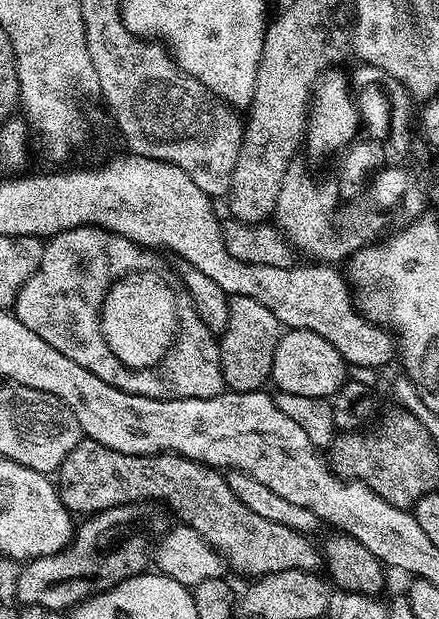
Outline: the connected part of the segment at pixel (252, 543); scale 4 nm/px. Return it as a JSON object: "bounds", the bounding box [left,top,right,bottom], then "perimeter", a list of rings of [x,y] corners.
{"bounds":[56,439,323,575],"perimeter":[[[83,439],[76,443],[76,447],[72,447],[72,451],[68,451],[68,455],[62,461],[62,466],[56,471],[56,488],[60,499],[66,504],[66,508],[71,514],[93,515],[102,513],[106,509],[115,509],[117,505],[132,505],[135,503],[147,503],[146,501],[163,501],[172,512],[178,516],[181,524],[187,525],[190,529],[196,531],[196,535],[200,535],[213,547],[224,560],[227,566],[236,567],[242,573],[258,573],[254,575],[265,575],[267,573],[283,573],[289,569],[299,569],[300,571],[315,572],[323,564],[322,554],[317,544],[313,545],[311,538],[300,531],[292,531],[292,527],[284,527],[284,523],[272,523],[272,519],[264,519],[261,515],[256,515],[252,511],[248,511],[248,507],[244,507],[244,503],[240,503],[240,499],[236,499],[236,495],[232,495],[232,487],[228,487],[225,476],[217,468],[206,465],[202,461],[193,461],[187,457],[182,457],[178,453],[150,453],[148,455],[124,455],[120,451],[112,451],[112,447],[104,447],[104,443],[96,443],[89,439]]]}

